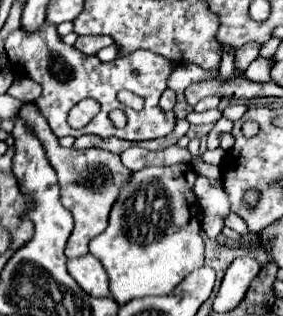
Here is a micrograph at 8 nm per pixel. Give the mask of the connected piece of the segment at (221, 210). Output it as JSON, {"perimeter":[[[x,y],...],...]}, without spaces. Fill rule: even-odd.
{"perimeter":[[[197,177],[195,183],[195,195],[199,197],[201,215],[203,215],[203,231],[207,237],[215,239],[223,229],[223,217],[231,213],[231,205],[227,201],[227,193],[223,193],[221,177],[219,183],[213,187],[207,177]]]}

